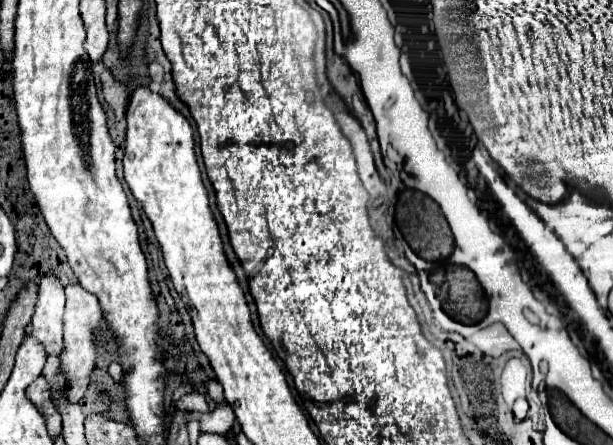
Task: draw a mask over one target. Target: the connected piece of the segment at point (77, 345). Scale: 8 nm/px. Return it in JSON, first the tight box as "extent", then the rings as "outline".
{"extent":[63,284,103,402],"outline":[[[69,284],[65,286],[65,294],[67,294],[67,308],[65,308],[65,316],[63,316],[63,322],[65,322],[65,350],[63,350],[63,360],[69,360],[63,362],[63,372],[67,376],[67,386],[69,386],[69,400],[73,402],[79,402],[89,386],[89,378],[91,378],[91,372],[95,370],[95,358],[97,358],[97,332],[101,328],[101,320],[103,320],[103,314],[101,314],[101,308],[99,308],[99,302],[93,294],[85,292],[79,284]]]}

